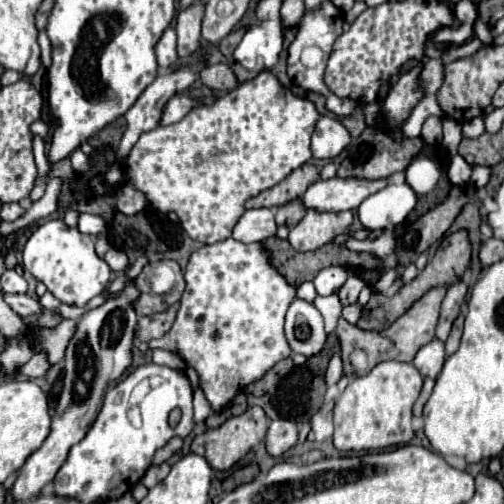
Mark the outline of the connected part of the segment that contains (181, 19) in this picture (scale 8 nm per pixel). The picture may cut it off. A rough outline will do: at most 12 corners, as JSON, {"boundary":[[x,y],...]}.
{"boundary":[[196,1],[178,13],[178,57],[200,51],[202,11]]}

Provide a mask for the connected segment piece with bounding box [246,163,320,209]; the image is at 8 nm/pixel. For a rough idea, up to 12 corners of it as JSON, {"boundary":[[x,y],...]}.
{"boundary":[[306,163],[282,183],[246,201],[252,207],[286,205],[320,179]]}

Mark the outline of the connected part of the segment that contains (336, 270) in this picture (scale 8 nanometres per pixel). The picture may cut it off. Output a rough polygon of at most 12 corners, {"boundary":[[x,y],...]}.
{"boundary":[[330,265],[316,275],[318,295],[332,295],[346,283],[348,269]]}

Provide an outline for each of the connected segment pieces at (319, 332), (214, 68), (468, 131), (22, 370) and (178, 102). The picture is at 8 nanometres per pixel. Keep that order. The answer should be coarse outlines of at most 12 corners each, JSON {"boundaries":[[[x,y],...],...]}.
{"boundaries":[[[296,299],[286,313],[294,353],[312,357],[326,343],[320,311]],[[226,63],[206,65],[200,79],[212,91],[232,91],[238,79]],[[476,117],[464,125],[464,137],[480,137],[484,117]],[[36,353],[18,367],[14,377],[42,377],[50,363],[44,353]],[[174,95],[162,111],[160,125],[180,121],[198,101]]]}

